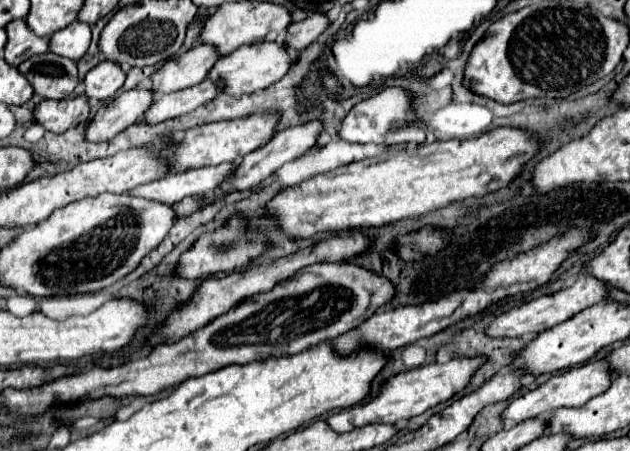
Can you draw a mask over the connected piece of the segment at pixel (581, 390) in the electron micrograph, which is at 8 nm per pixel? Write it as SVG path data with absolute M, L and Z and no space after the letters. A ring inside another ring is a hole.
M596 361L596 363L586 363L582 367L568 369L560 375L554 375L544 385L514 399L510 403L510 407L506 407L506 411L502 411L502 421L526 421L526 419L534 419L540 415L548 415L550 411L554 411L558 407L578 407L578 405L586 403L590 397L600 395L602 391L606 391L610 387L610 373L612 371L610 371L610 367L606 367L604 361Z

